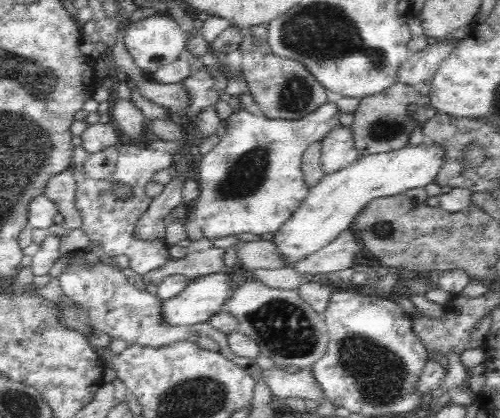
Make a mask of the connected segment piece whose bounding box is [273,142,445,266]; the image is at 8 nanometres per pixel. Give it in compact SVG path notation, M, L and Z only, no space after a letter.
M432 142L359 156L354 164L326 174L309 190L294 214L275 232L273 243L277 244L287 264L296 264L308 254L334 242L343 230L350 227L352 218L374 198L395 197L412 188L424 188L435 182L444 161L445 148Z

